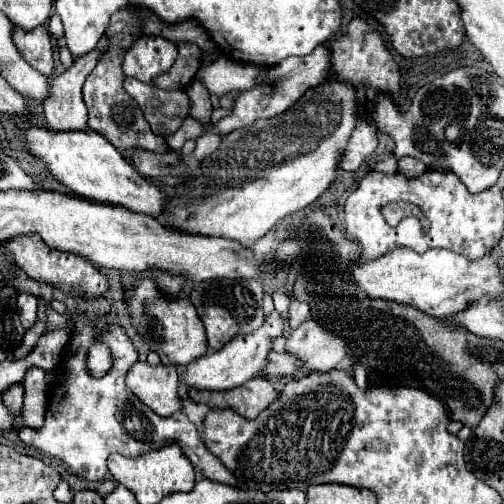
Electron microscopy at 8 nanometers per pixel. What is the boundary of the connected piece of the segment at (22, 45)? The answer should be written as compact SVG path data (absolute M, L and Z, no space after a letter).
M13 27L13 43L23 59L43 75L53 73L53 45L51 35L45 27L37 27L33 31L25 31L21 27Z

